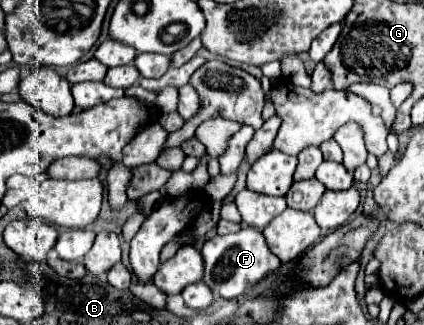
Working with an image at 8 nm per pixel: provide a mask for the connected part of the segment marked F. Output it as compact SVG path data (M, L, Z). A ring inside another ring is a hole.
M244 226L236 234L226 234L226 236L214 234L212 238L208 238L204 242L202 256L204 256L204 264L206 264L202 280L222 298L236 298L240 294L246 294L264 276L268 276L280 268L280 260L268 250L262 232L256 228L250 228L250 226Z

